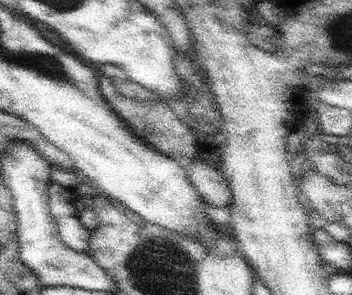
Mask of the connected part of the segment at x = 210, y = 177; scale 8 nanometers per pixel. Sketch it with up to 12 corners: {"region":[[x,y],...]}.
{"region":[[196,160],[187,171],[204,205],[226,209],[232,189],[222,168]]}

